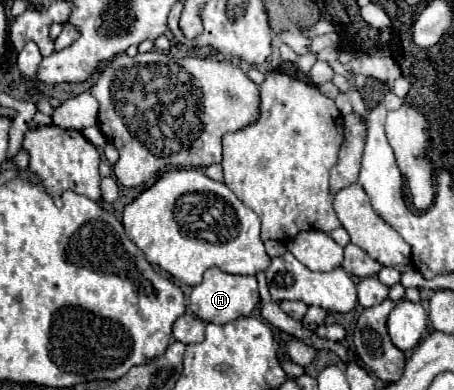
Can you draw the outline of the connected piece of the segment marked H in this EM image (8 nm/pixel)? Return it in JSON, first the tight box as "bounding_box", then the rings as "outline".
{"bounding_box":[188,267,260,325],"outline":[[[212,267],[204,273],[204,279],[200,285],[196,285],[188,297],[188,305],[192,309],[192,313],[196,317],[200,317],[206,323],[216,323],[216,325],[224,325],[228,321],[234,321],[238,317],[246,317],[254,311],[254,307],[258,305],[260,297],[258,297],[258,285],[256,285],[256,277],[248,277],[248,275],[232,275],[232,273],[224,273],[218,267]]]}

